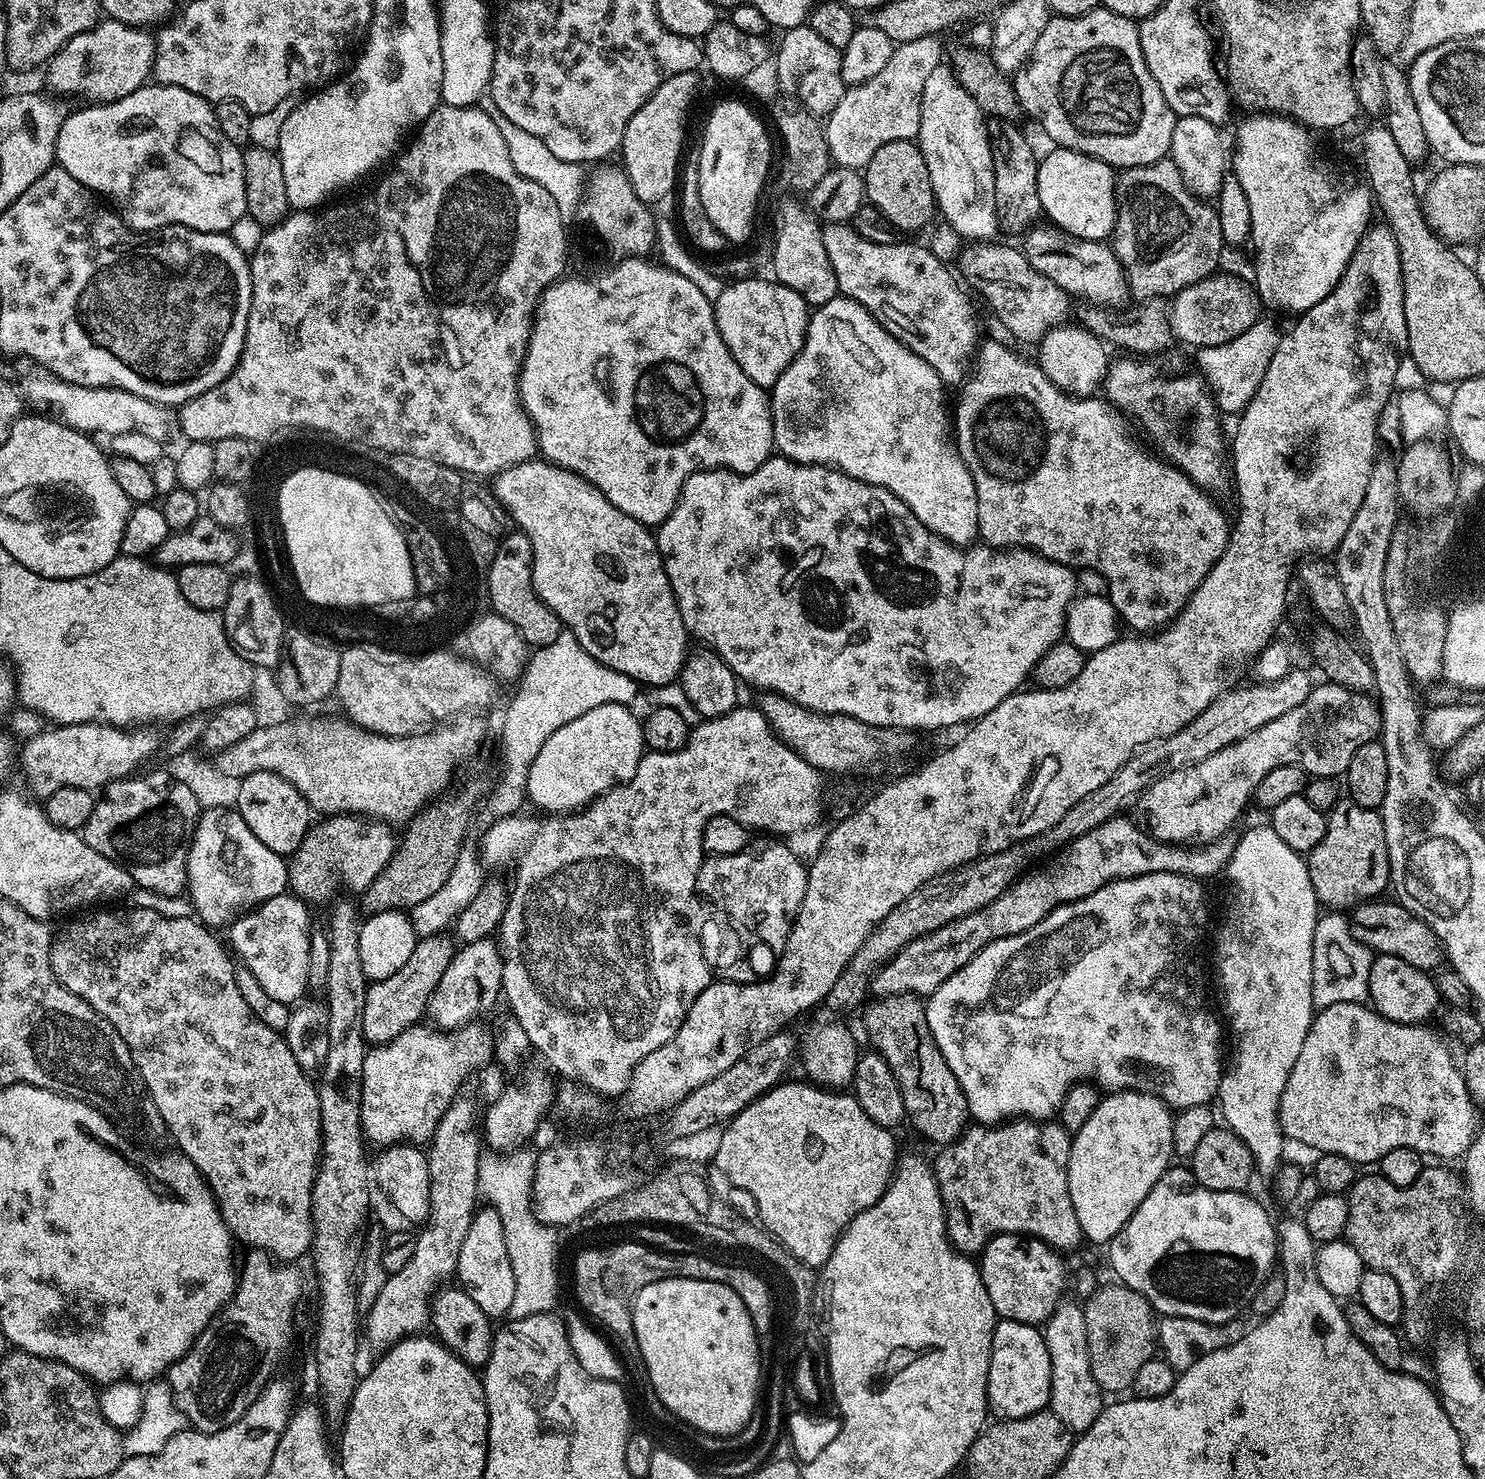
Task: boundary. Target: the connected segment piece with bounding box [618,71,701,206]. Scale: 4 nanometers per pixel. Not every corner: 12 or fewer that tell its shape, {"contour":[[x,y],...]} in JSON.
{"contour":[[699,71],[666,78],[626,122],[631,195],[673,195]]}

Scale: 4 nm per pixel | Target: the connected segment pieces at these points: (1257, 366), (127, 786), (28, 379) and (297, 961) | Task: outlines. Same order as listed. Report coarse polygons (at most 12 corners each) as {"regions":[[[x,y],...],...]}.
{"regions":[[[1265,318],[1222,346],[1195,351],[1216,407],[1252,401],[1281,331]],[[165,770],[104,785],[84,841],[167,896],[202,811]],[[34,370],[18,392],[85,434],[167,441],[174,416],[121,388]],[[262,902],[230,925],[231,949],[289,1006],[312,964],[309,905]]]}

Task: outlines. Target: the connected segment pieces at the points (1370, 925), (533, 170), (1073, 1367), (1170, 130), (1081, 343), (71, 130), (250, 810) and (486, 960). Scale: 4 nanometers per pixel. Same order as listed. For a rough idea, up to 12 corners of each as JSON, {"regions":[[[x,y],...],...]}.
{"regions":[[[1373,898],[1350,912],[1352,939],[1431,973],[1434,930],[1399,902]],[[490,98],[490,114],[522,178],[538,182],[572,218],[585,169],[554,158],[542,138],[514,126]],[[1061,1302],[1043,1325],[1050,1410],[1082,1434],[1106,1407],[1086,1318]],[[1053,15],[1014,76],[1053,145],[1171,153],[1137,21]],[[1063,322],[1038,341],[1034,360],[1071,396],[1104,383],[1109,349]],[[149,82],[69,111],[55,163],[135,232],[227,233],[244,153]],[[286,778],[241,780],[235,811],[258,842],[288,858],[310,827]],[[465,944],[430,994],[440,1030],[471,1025],[502,996],[500,945]]]}

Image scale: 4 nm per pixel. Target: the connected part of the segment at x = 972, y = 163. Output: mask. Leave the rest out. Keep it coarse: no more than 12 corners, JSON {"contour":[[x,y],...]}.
{"contour":[[941,62],[916,144],[943,221],[999,233],[986,113]]}

